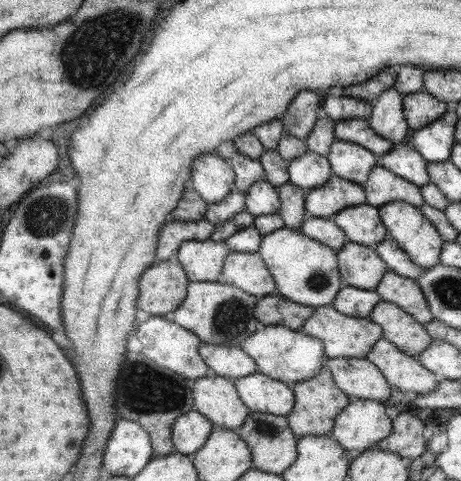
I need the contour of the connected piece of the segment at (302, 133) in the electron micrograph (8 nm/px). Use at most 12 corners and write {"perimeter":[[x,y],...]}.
{"perimeter":[[301,90],[281,116],[285,134],[305,139],[316,122],[317,91]]}

